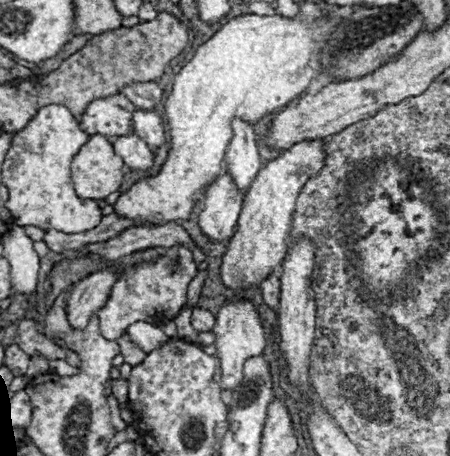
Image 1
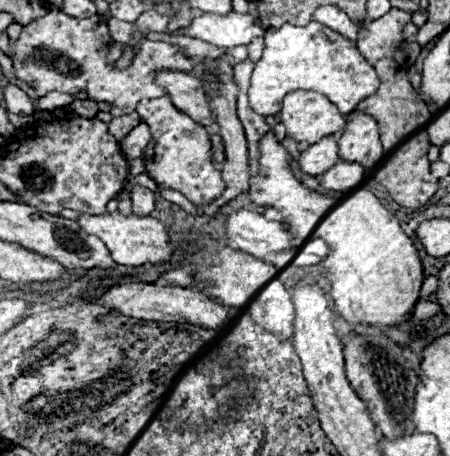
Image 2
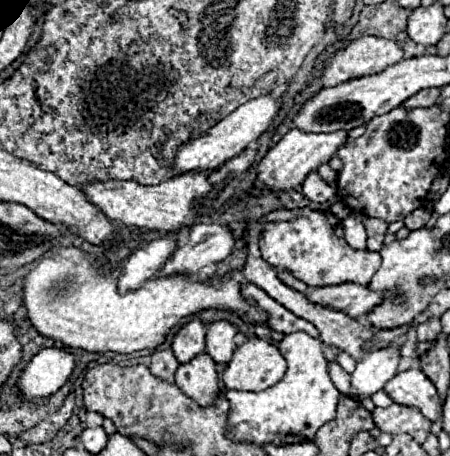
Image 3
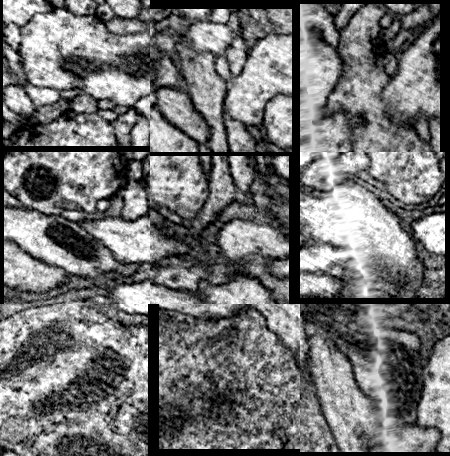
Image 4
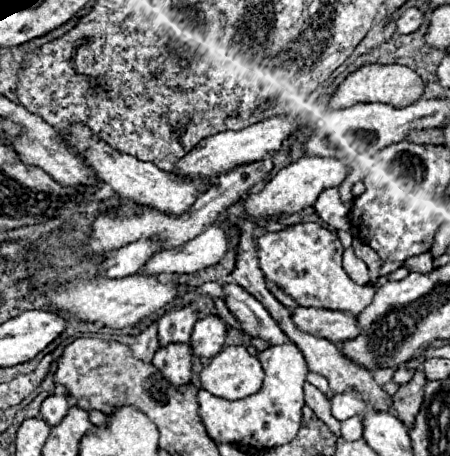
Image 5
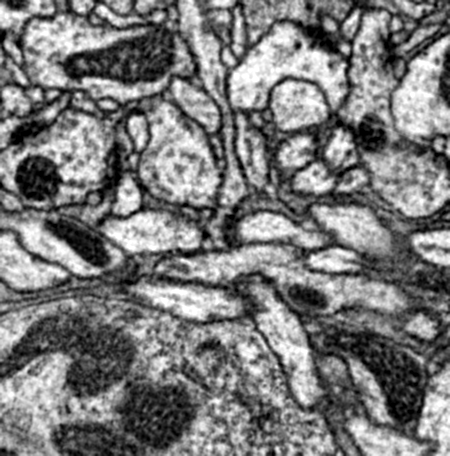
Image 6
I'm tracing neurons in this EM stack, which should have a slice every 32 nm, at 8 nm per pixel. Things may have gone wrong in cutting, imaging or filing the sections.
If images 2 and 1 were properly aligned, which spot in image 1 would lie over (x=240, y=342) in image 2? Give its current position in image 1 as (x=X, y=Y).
(x=344, y=185)

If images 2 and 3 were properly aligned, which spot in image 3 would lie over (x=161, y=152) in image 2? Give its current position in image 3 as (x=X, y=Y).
(x=331, y=238)

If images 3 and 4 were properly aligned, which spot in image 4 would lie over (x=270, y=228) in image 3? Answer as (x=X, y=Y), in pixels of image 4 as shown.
(x=182, y=208)

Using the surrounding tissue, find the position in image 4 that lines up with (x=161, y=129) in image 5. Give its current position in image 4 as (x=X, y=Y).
(x=241, y=352)

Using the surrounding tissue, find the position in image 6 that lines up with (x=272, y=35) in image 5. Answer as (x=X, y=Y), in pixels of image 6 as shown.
(x=81, y=362)

